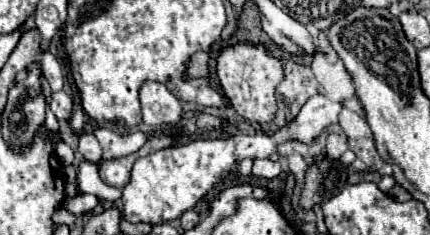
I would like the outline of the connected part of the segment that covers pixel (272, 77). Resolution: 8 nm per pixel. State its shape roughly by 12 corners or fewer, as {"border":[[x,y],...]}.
{"border":[[265,46],[221,48],[217,76],[241,118],[275,118],[281,60]]}

